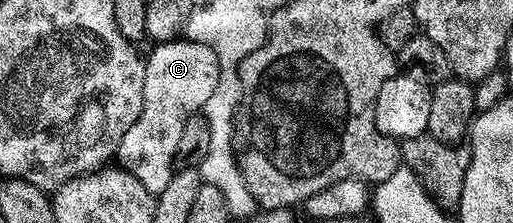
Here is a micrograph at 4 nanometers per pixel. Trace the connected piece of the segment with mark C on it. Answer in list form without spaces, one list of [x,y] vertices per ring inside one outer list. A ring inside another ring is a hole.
[[[186,37],[156,43],[150,49],[152,51],[145,55],[145,93],[141,117],[137,117],[137,121],[129,125],[129,133],[121,137],[117,163],[122,170],[141,181],[151,195],[158,197],[171,180],[185,121],[200,114],[205,101],[213,97],[213,89],[217,89],[219,62],[217,53],[213,53],[209,45],[201,45]]]

